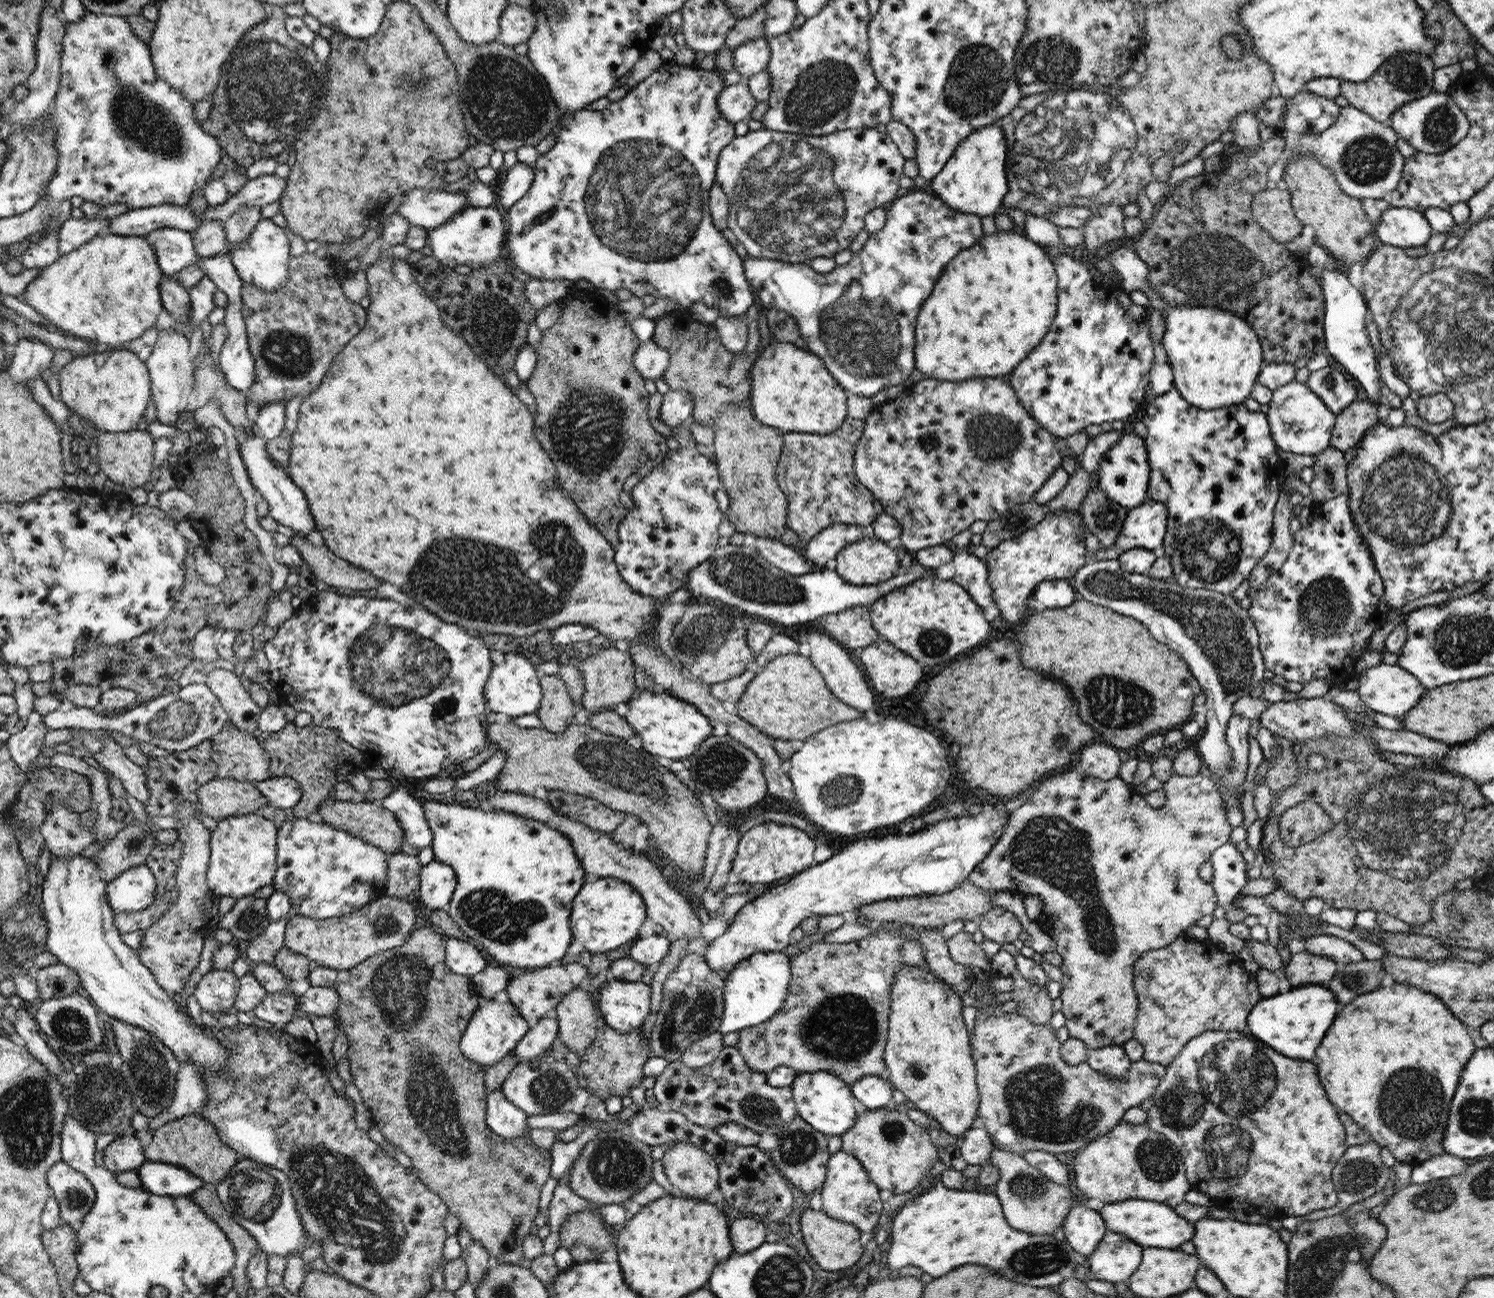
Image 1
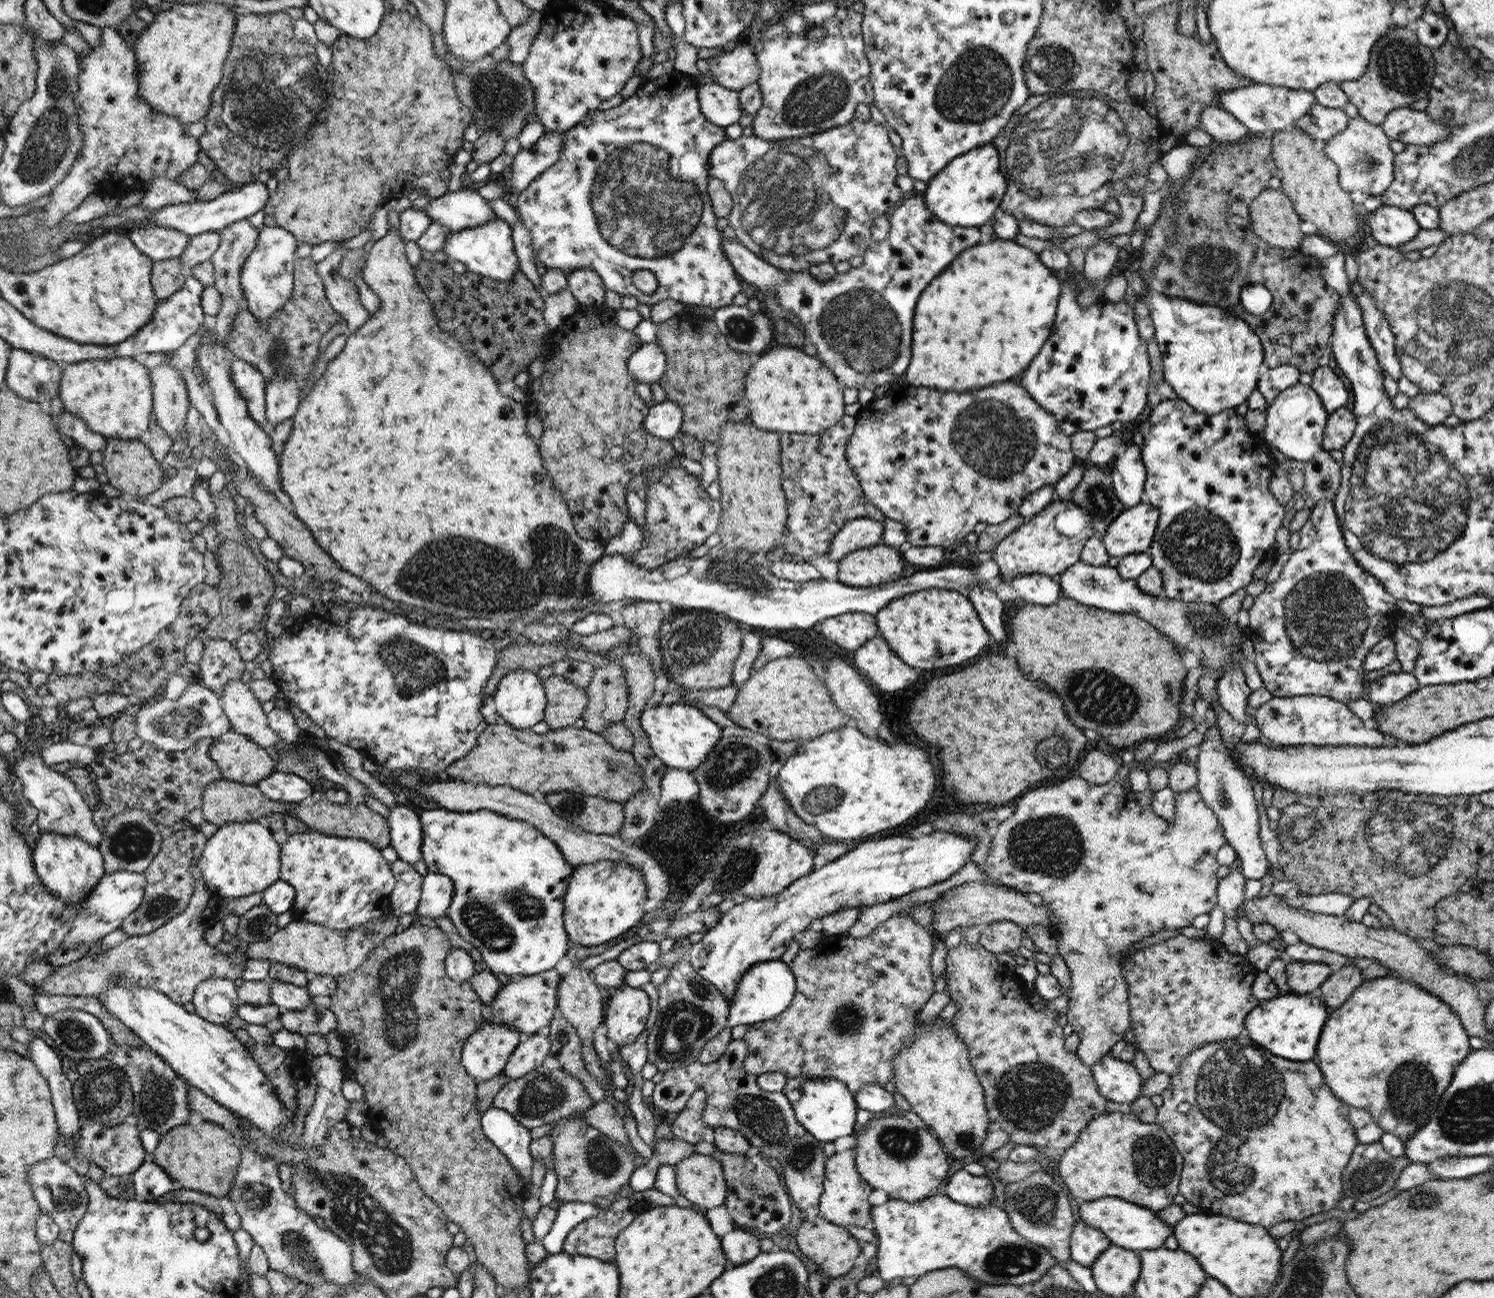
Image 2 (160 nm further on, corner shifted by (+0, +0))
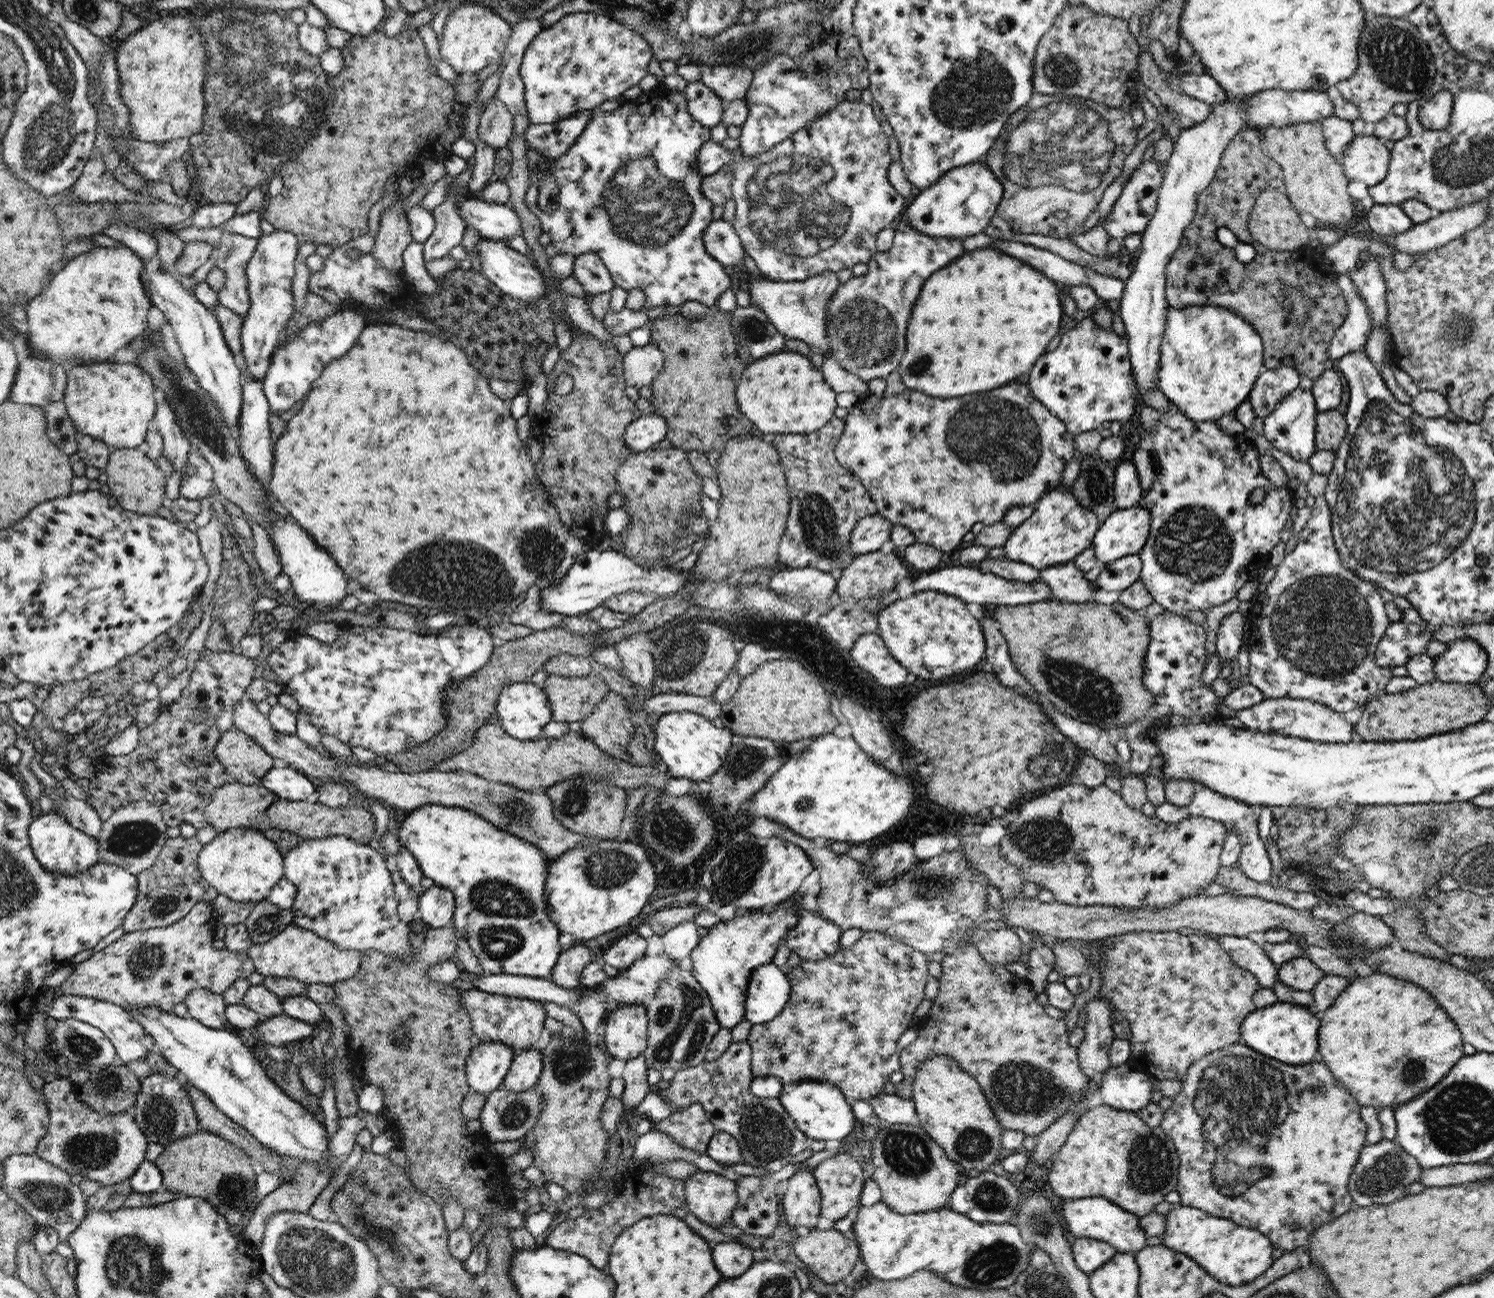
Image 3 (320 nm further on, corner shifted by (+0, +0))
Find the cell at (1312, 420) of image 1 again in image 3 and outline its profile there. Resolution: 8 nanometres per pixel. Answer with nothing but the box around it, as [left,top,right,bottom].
[1263,387,1318,462]

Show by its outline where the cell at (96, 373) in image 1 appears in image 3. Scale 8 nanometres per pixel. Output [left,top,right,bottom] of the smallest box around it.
[62,360,156,450]

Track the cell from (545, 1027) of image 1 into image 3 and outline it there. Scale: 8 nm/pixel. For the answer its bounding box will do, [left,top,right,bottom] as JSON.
[503,1047,543,1092]

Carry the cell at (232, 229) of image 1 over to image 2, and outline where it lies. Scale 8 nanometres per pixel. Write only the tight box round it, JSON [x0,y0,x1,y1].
[210,219,259,348]

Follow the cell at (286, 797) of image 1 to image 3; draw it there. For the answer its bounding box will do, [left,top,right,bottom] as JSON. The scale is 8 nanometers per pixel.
[262,764,314,802]

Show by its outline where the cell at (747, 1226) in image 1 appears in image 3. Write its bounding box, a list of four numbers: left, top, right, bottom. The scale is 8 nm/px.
[712,1242,754,1279]

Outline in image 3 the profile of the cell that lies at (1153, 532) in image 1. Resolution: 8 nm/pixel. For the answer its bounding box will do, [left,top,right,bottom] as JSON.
[1091,506,1150,563]

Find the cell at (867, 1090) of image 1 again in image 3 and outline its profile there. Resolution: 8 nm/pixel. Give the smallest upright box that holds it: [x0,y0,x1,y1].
[868,1091,917,1124]

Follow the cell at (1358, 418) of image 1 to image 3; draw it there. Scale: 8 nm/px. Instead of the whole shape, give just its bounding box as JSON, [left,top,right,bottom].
[1315,410,1347,451]

